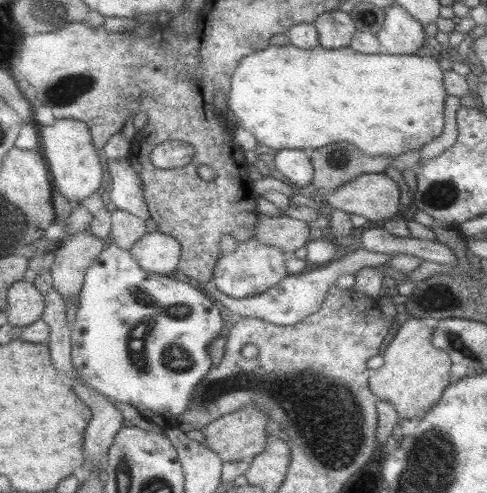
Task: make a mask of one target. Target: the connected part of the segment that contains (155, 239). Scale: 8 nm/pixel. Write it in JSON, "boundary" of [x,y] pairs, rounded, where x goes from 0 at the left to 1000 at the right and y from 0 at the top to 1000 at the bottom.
{"boundary":[[[300,473],[269,503],[269,517],[300,552],[353,560],[366,546],[372,495],[347,475]]]}

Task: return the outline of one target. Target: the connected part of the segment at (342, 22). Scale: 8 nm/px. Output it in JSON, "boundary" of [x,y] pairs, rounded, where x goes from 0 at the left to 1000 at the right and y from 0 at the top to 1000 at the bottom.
{"boundary":[[[698,18],[661,26],[643,49],[651,57],[659,93],[682,101],[717,95],[733,63],[719,26]]]}

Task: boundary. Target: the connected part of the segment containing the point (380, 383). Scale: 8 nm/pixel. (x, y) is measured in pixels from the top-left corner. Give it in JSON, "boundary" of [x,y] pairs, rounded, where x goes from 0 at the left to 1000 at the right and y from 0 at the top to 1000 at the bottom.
{"boundary":[[[846,643],[832,651],[819,665],[809,690],[805,690],[786,720],[789,738],[766,753],[766,759],[756,771],[760,779],[760,793],[776,807],[793,811],[809,819],[809,828],[817,834],[817,842],[830,850],[854,850],[850,844],[864,838],[867,832],[879,834],[887,819],[895,819],[897,811],[908,805],[908,795],[930,771],[928,767],[928,738],[920,714],[903,710],[903,706],[887,700],[887,686],[891,680],[891,653],[871,647]]]}

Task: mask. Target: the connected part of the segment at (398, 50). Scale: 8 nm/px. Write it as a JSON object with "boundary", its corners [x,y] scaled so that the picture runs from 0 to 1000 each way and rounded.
{"boundary":[[[813,4],[789,26],[793,41],[774,67],[780,91],[799,110],[852,112],[875,89],[873,53]]]}

